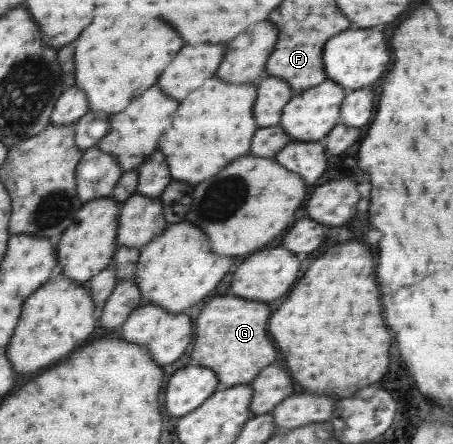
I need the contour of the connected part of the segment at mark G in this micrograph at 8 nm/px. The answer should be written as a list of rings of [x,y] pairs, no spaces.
[[[213,297],[197,317],[195,323],[195,345],[191,357],[209,367],[222,387],[248,385],[255,375],[277,361],[275,347],[267,337],[269,309],[265,303],[243,301],[239,297]]]

